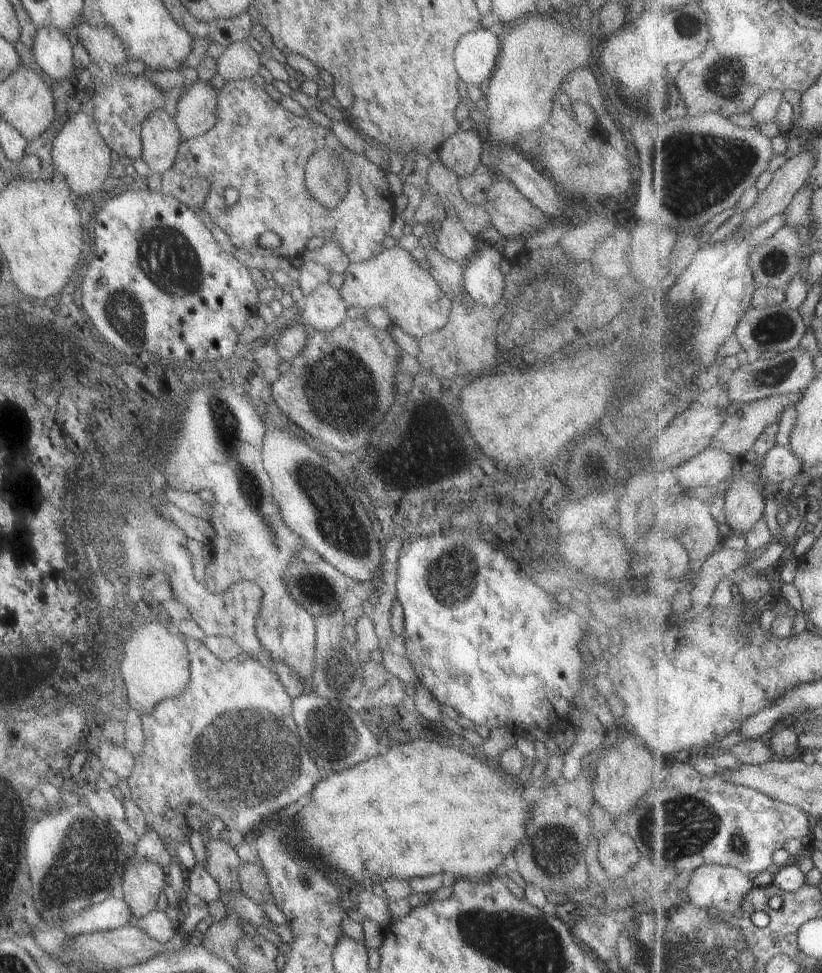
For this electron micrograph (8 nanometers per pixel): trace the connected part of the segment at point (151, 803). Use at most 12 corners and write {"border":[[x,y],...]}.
{"border":[[186,637],[127,784],[172,857],[320,779],[273,671]]}

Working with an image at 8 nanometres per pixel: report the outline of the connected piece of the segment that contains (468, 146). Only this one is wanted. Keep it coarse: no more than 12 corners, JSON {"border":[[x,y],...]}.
{"border":[[475,128],[451,133],[434,153],[459,178],[473,175],[483,143]]}

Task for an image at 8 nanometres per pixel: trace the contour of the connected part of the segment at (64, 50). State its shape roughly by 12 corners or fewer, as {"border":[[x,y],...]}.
{"border":[[37,29],[31,53],[50,83],[72,76],[67,34]]}

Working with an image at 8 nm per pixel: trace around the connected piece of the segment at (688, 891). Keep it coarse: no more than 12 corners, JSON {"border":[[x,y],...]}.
{"border":[[703,865],[681,892],[707,913],[737,913],[752,888],[738,868]]}

